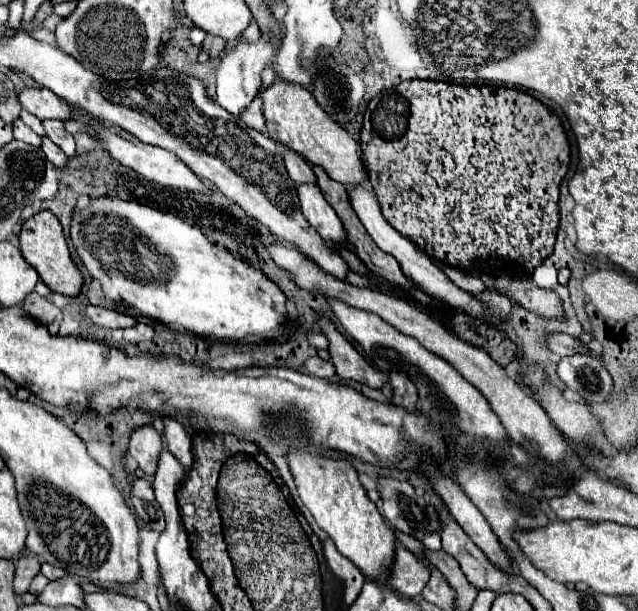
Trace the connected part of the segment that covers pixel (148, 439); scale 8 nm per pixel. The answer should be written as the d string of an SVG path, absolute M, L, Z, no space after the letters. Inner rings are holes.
M142 426L132 434L128 454L138 462L138 466L148 476L154 476L160 452L162 452L162 436L152 426Z

